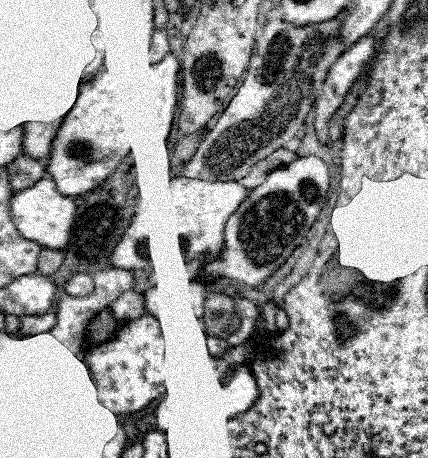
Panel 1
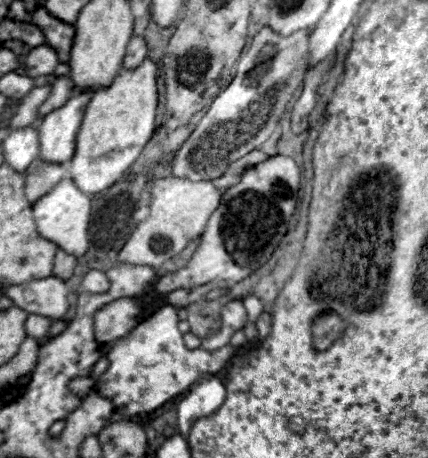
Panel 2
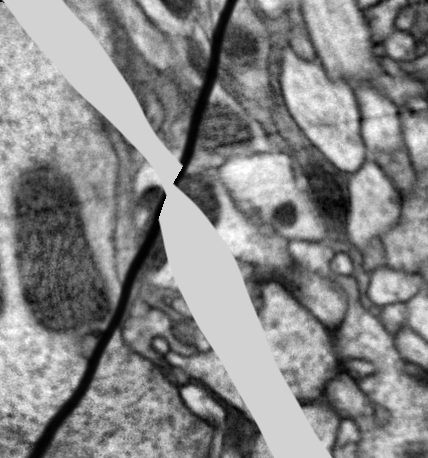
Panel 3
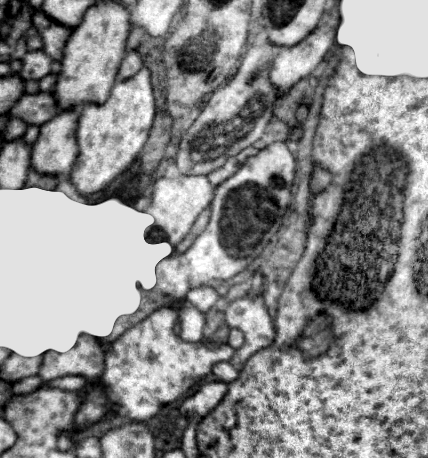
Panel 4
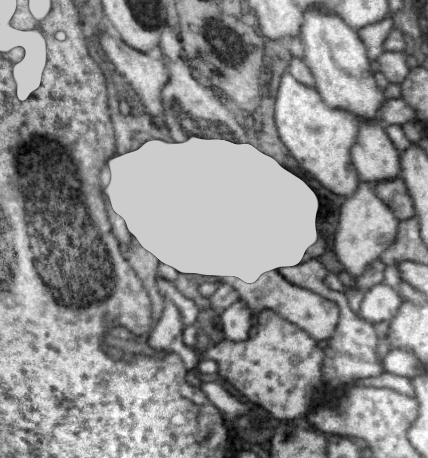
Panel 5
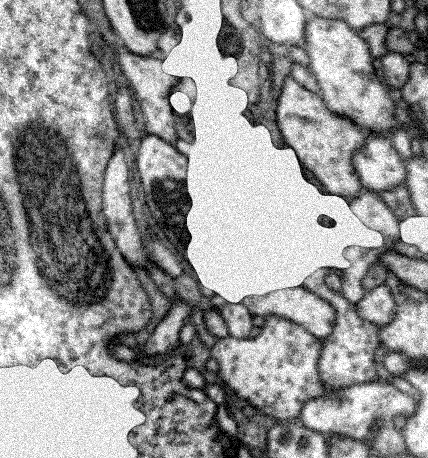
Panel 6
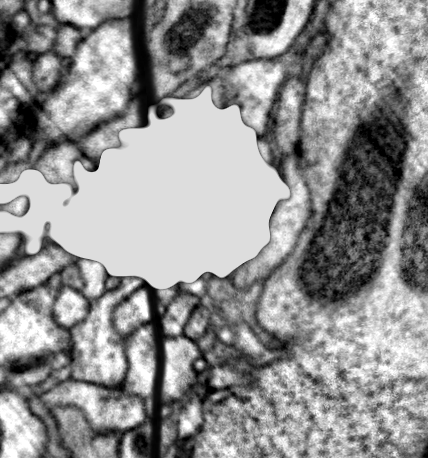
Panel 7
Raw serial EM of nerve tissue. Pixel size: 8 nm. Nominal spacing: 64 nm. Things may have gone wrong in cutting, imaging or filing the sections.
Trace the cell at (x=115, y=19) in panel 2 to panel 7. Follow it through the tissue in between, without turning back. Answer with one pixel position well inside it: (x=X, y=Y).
(x=96, y=91)

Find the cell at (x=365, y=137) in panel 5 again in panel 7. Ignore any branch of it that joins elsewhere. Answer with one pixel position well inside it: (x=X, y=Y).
(x=62, y=173)

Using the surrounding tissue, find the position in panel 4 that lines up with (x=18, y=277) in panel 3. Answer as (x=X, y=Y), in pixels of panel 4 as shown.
(x=397, y=259)

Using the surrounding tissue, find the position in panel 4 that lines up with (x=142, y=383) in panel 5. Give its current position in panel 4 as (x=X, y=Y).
(x=285, y=383)

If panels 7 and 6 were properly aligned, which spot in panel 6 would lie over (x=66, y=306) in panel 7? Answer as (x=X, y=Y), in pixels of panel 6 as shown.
(x=381, y=306)

